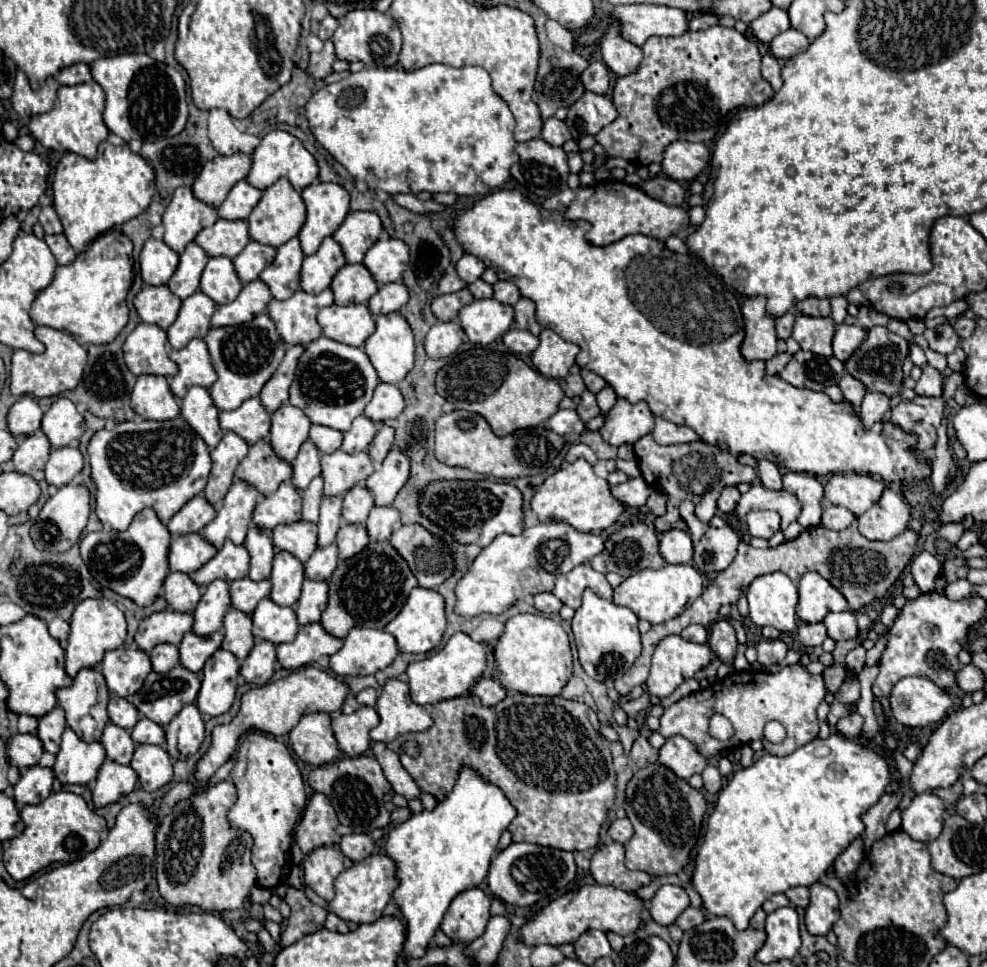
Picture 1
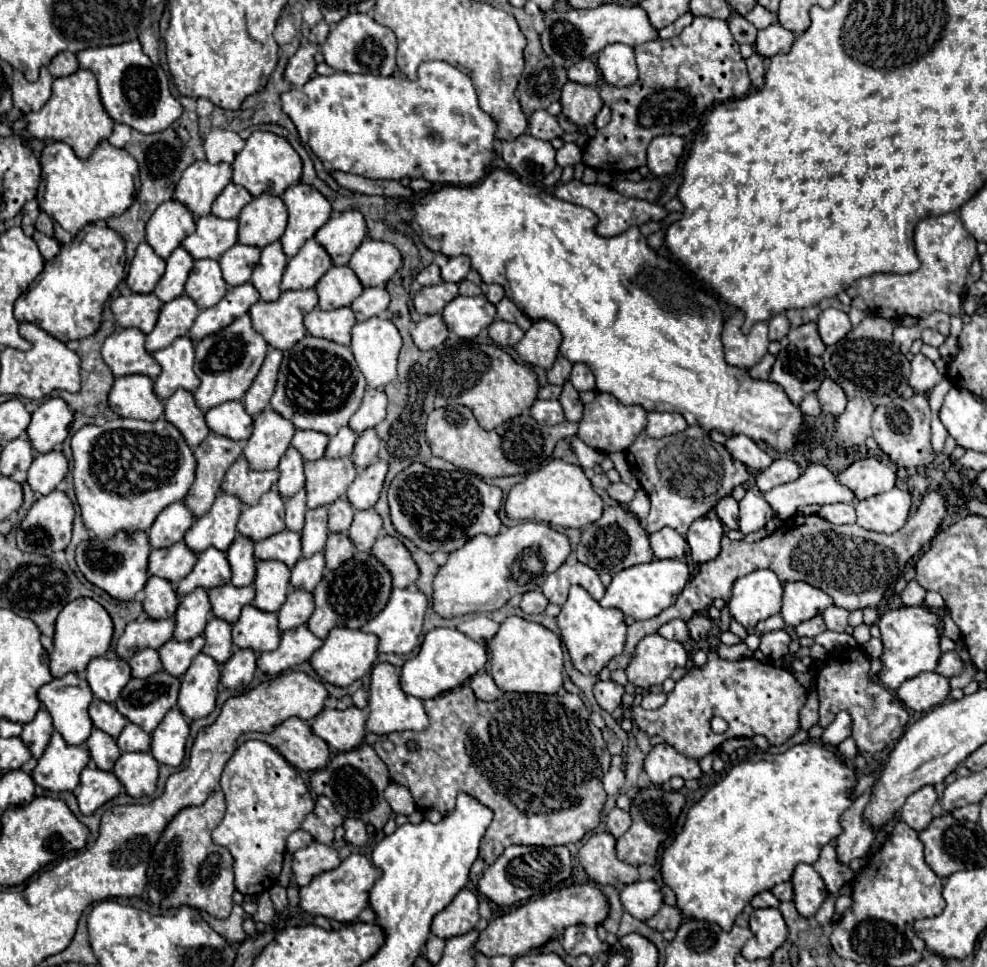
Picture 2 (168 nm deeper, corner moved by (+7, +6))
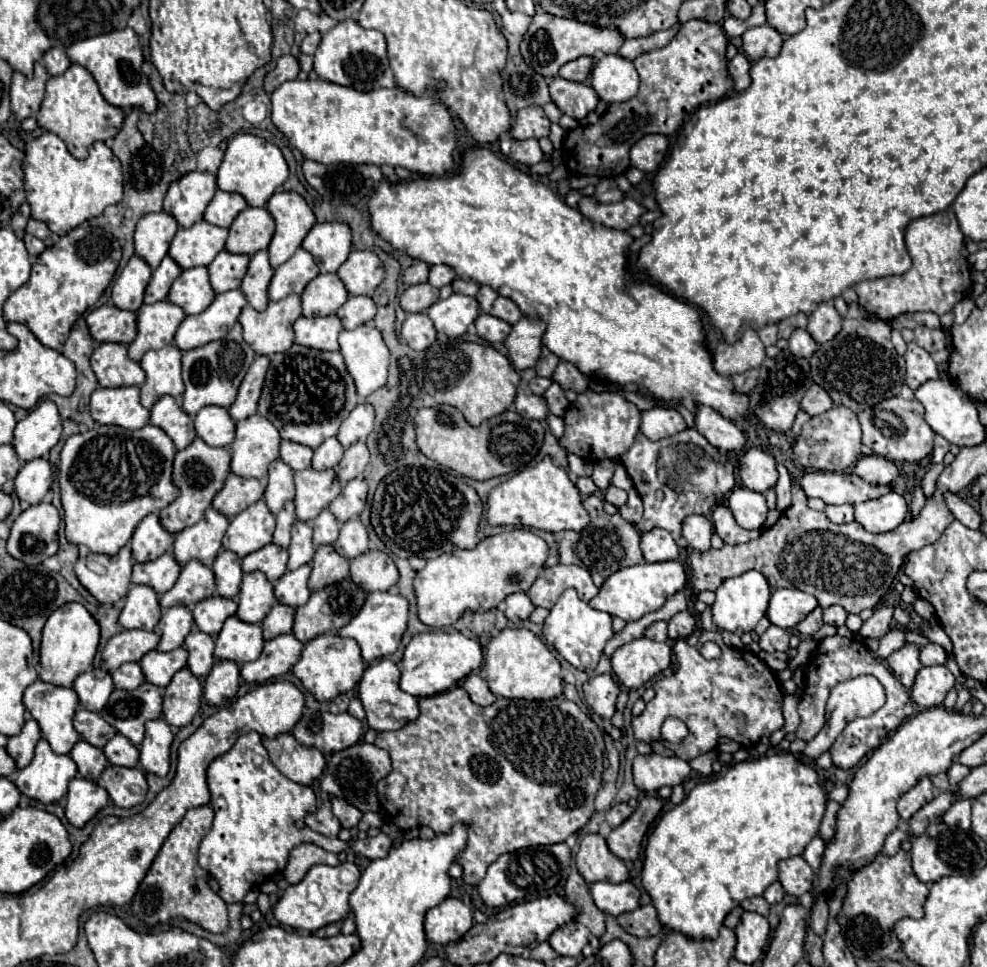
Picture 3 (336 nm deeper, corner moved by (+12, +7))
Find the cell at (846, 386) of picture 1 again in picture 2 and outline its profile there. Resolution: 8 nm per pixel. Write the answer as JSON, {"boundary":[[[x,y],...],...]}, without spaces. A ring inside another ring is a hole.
{"boundary":[[[825,378],[821,388],[819,388],[819,400],[821,400],[821,406],[823,406],[825,414],[837,416],[837,414],[843,412],[849,398],[847,398],[845,390],[835,380]]]}

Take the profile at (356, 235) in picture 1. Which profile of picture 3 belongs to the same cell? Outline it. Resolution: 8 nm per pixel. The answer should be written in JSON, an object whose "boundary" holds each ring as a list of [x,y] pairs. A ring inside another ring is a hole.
{"boundary":[[[316,223],[302,249],[314,257],[320,273],[336,273],[352,251],[352,231],[346,223]]]}

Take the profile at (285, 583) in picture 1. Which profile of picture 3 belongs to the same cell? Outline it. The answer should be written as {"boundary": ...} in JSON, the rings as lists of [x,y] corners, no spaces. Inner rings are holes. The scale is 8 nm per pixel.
{"boundary":[[[260,571],[246,573],[242,577],[238,611],[236,611],[236,617],[240,621],[260,623],[274,603],[276,603],[274,585]]]}

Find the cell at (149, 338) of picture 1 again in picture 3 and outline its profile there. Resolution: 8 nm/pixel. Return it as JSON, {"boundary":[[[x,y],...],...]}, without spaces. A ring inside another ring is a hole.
{"boundary":[[[118,343],[98,345],[90,357],[90,365],[100,387],[132,385],[140,387],[146,379],[146,373],[142,371],[142,367],[130,361],[126,347],[118,347]]]}

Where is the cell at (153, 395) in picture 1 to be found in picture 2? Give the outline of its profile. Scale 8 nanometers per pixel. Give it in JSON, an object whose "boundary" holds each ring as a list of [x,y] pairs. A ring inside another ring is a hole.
{"boundary":[[[143,374],[121,376],[111,388],[109,404],[115,414],[135,420],[157,420],[163,414],[163,402],[153,390],[153,380]]]}

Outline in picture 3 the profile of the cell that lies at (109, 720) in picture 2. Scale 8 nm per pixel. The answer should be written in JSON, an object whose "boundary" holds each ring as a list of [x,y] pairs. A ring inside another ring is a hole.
{"boundary":[[[80,707],[74,715],[74,729],[84,741],[98,749],[102,749],[116,735],[114,727],[110,727],[98,713],[86,711],[84,707]]]}

